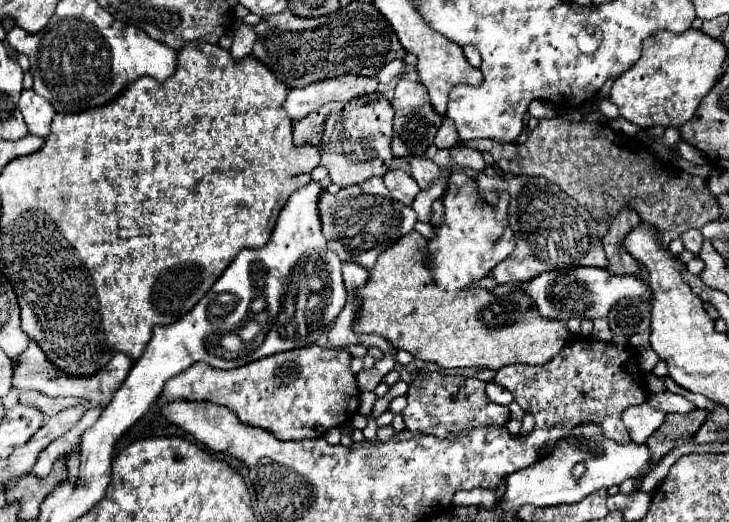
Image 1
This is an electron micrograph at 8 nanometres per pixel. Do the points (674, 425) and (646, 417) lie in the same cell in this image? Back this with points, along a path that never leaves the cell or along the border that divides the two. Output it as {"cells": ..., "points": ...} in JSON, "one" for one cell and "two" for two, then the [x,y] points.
{"cells":"two","points":[[646,443],[646,441],[649,439],[649,436],[652,436],[652,433],[661,427],[661,424],[663,424],[663,422],[665,421],[666,413]]}

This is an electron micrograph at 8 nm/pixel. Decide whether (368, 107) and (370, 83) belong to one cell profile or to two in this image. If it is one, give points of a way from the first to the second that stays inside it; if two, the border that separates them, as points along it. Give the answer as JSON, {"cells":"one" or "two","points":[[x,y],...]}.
{"cells":"two","points":[[293,122],[308,116],[327,102],[347,101],[356,97],[378,93]]}

